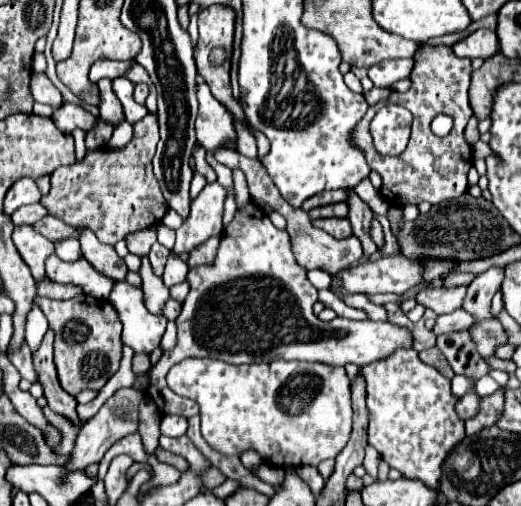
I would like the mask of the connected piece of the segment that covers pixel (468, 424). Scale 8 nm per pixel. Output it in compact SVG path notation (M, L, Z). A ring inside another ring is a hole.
M499 388L495 394L489 394L489 396L483 396L481 398L481 404L479 404L479 414L475 414L475 418L469 418L465 420L465 428L467 428L467 434L475 434L479 432L481 428L485 426L493 426L503 410L503 390L505 388Z

